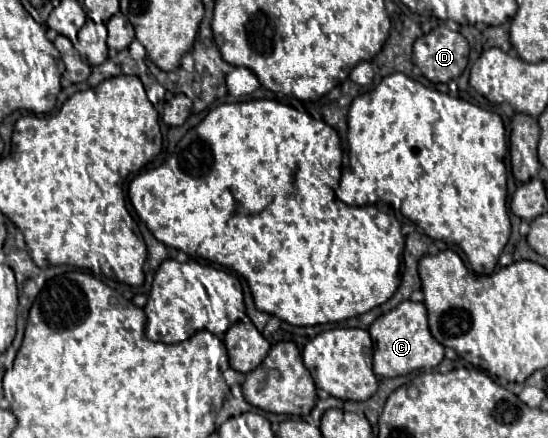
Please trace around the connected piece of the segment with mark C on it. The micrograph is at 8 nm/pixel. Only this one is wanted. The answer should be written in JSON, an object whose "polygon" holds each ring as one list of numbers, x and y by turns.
{"polygon":[[403,300,391,312,379,316,369,328,371,340,375,344,373,372,383,378,395,378,421,368,435,368,443,360,445,348,431,336,427,326,427,310,421,302]]}

